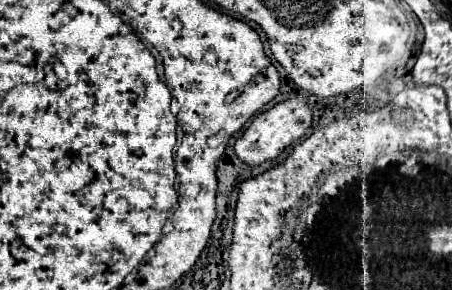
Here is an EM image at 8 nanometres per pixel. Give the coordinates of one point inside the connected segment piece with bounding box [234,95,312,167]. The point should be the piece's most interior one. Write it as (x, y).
(271, 132)

